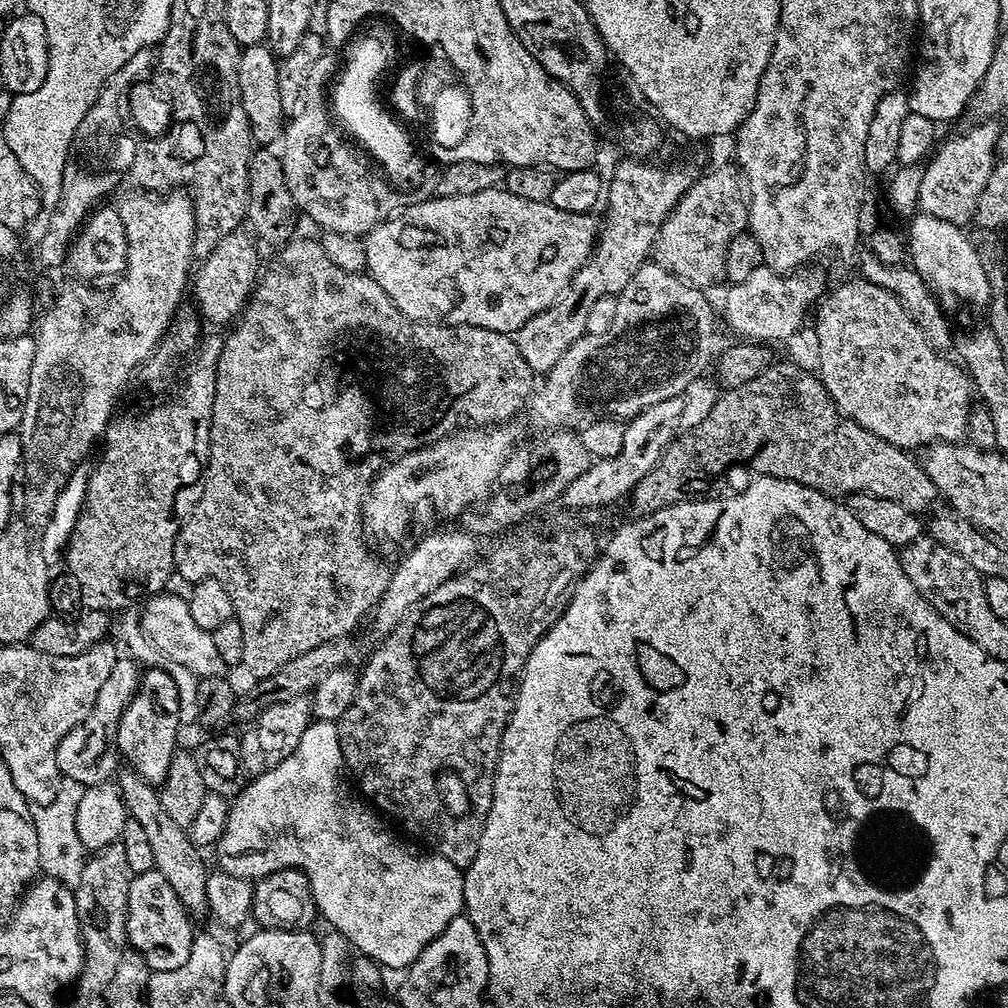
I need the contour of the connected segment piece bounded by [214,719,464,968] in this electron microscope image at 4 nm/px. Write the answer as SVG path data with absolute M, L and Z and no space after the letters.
M313 719L306 730L306 734L302 734L302 742L298 748L294 750L284 762L275 766L275 768L268 773L249 779L247 781L249 784L246 785L245 788L243 785L243 787L239 789L238 795L231 801L228 809L226 834L222 834L219 844L215 845L214 848L216 860L220 863L217 865L219 871L229 872L235 876L242 877L244 880L259 878L270 874L274 870L282 870L283 868L301 868L312 882L312 893L314 894L317 913L319 913L321 917L325 916L325 918L332 923L329 925L331 925L335 931L341 932L343 936L347 938L349 945L351 945L357 953L368 956L371 960L375 960L377 964L386 968L407 968L408 965L416 961L421 950L423 950L435 936L442 934L442 930L446 930L446 926L455 916L459 916L464 912L464 872L456 868L454 862L450 862L446 858L429 854L427 851L424 851L425 853L415 852L414 849L407 848L407 846L379 820L381 817L357 795L353 785L351 783L348 785L347 782L344 781L344 776L346 777L346 765L336 724L331 720Z

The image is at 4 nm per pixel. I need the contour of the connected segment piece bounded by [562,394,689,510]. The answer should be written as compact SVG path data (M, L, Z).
M684 394L666 398L666 402L658 402L642 410L637 416L631 417L626 424L621 452L616 457L593 459L591 461L593 464L585 472L577 471L574 482L570 482L570 486L564 488L563 503L566 502L570 507L581 510L590 508L604 510L607 509L607 504L612 504L623 496L625 499L632 488L638 486L638 482L642 482L642 478L646 478L650 470L654 470L654 466L660 461L668 445L681 431L680 423L688 412L688 398Z

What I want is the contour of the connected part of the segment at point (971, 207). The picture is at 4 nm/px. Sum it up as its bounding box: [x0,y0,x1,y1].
[919,118,1001,226]

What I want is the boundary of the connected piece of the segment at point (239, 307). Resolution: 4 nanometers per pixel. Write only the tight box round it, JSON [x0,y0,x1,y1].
[194,230,262,325]

